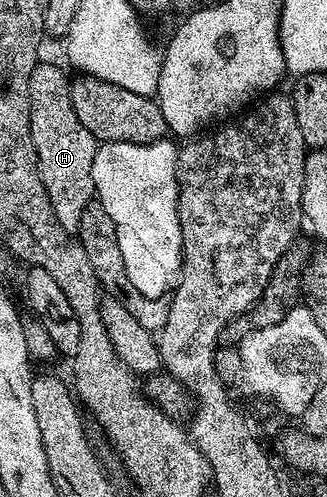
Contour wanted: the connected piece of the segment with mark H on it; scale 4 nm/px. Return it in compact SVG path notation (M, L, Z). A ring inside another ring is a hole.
M42 60L31 71L29 80L29 102L31 103L31 139L37 152L37 166L43 179L43 187L47 191L47 199L51 199L51 211L55 211L55 219L59 219L59 227L63 231L76 234L79 219L83 219L83 207L94 200L93 164L99 148L96 137L79 123L79 115L75 115L75 107L71 103L69 87L71 81L57 65Z

